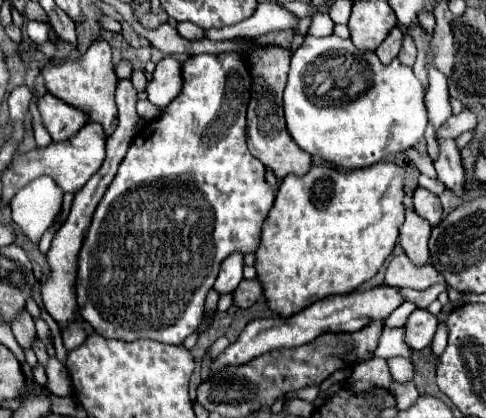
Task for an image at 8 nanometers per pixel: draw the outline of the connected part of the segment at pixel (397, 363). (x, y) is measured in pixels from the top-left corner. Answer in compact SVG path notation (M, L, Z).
M392 358L388 362L388 368L390 368L390 374L394 380L398 382L408 382L412 380L412 364L404 358Z

